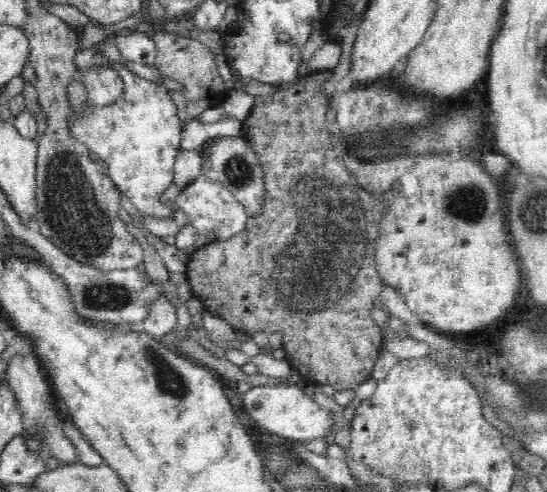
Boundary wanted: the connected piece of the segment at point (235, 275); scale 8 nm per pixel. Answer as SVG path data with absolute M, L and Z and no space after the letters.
M330 70L325 75L300 76L296 83L291 86L277 90L271 96L255 96L252 114L245 121L243 128L243 138L255 149L257 157L261 160L263 171L265 171L265 187L267 199L263 206L263 214L257 218L248 218L245 230L237 236L229 238L227 241L213 241L197 248L188 257L186 269L188 283L191 290L199 300L202 301L205 309L211 314L225 319L234 330L243 330L246 334L257 335L265 332L268 337L273 333L282 332L282 348L285 351L285 359L293 365L293 370L301 373L301 378L306 383L329 384L336 390L345 390L349 387L357 387L371 376L373 365L379 357L382 348L381 327L377 325L370 310L375 307L374 298L383 290L384 284L376 271L376 248L377 238L380 235L380 226L388 214L389 201L379 194L371 194L366 191L357 180L354 179L353 172L345 168L342 161L342 153L337 150L333 137L326 124L326 113L329 108L330 99L325 98L322 87L334 70Z

